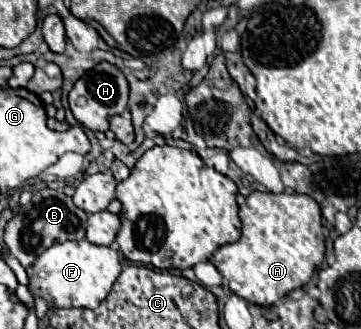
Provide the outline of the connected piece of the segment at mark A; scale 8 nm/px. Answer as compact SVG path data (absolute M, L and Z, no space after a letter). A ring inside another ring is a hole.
M251 192L245 198L245 204L239 210L241 218L241 238L235 244L225 244L217 248L211 262L223 274L225 286L229 286L237 296L245 298L249 304L271 306L289 292L303 288L315 270L325 260L325 234L323 234L323 216L319 204L305 194L273 194L273 192Z

